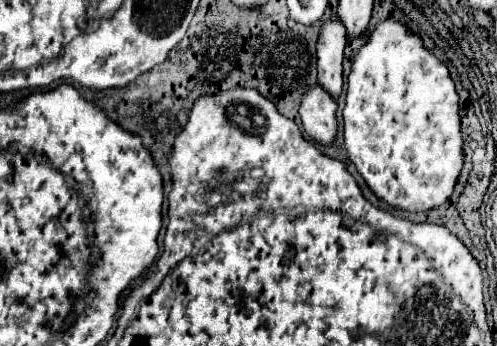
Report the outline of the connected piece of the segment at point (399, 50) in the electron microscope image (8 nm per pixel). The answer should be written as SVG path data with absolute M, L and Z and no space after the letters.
M387 18L375 24L369 40L353 58L347 78L347 106L343 110L345 148L369 190L387 206L407 212L429 212L443 206L463 170L463 136L459 94L447 66L435 58L403 22Z

